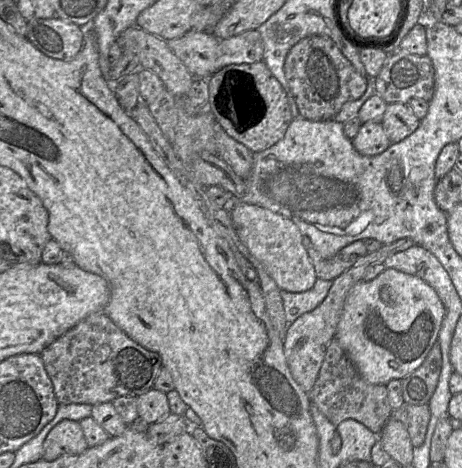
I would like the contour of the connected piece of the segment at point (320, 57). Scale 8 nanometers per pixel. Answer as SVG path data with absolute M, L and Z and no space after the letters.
M313 35L300 40L288 52L284 70L300 116L312 121L332 120L345 103L359 99L367 88L366 78L356 71L336 43L327 36Z

